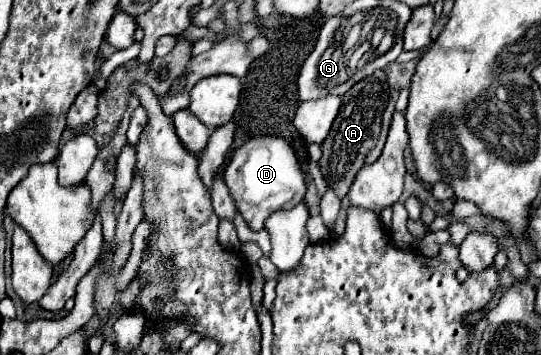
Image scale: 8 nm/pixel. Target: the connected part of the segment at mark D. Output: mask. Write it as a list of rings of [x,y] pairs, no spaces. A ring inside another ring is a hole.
[[[255,137],[243,143],[235,151],[231,163],[225,167],[223,179],[251,231],[261,231],[265,219],[273,211],[291,209],[301,203],[307,191],[305,175],[299,169],[293,149],[279,137]]]

